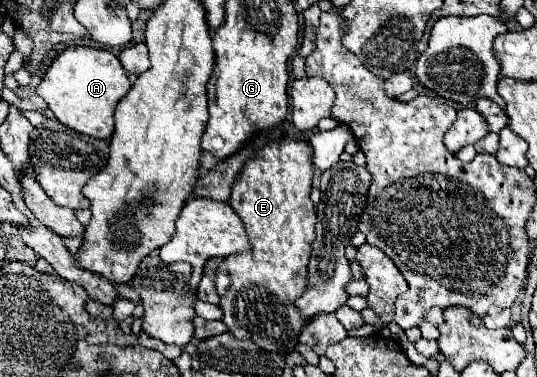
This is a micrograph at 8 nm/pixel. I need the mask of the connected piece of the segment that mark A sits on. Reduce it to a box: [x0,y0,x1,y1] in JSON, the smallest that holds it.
[36,46,130,140]

